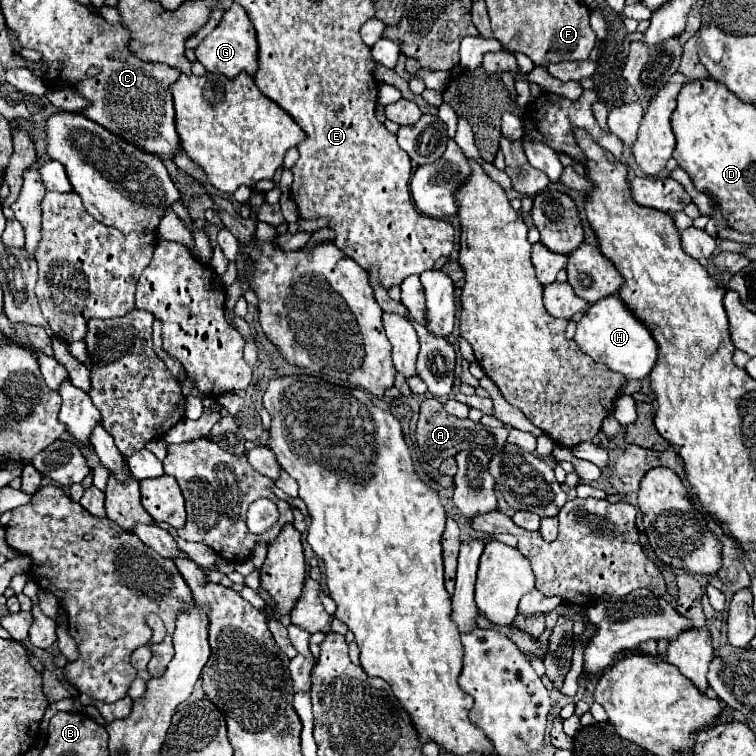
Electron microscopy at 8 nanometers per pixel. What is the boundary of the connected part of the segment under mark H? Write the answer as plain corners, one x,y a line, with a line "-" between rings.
610,295
590,305
588,313
578,321
574,341
594,361
602,361
626,379
644,379
658,361
658,343
652,337
650,329
616,295

